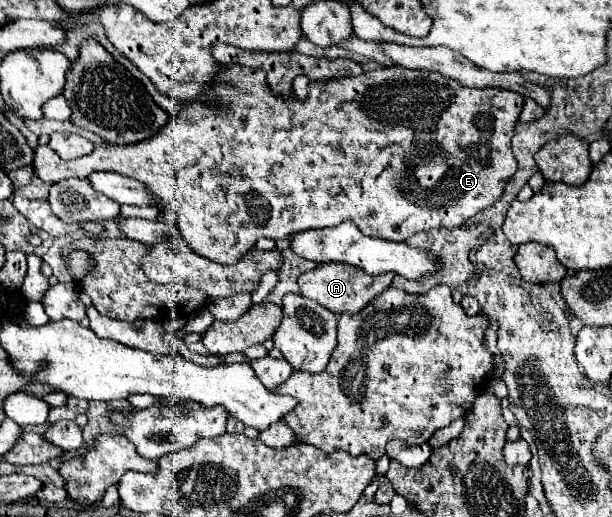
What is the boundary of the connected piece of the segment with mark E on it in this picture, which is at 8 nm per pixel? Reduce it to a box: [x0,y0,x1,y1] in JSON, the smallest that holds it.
[33,65,523,265]

